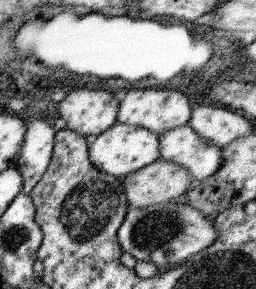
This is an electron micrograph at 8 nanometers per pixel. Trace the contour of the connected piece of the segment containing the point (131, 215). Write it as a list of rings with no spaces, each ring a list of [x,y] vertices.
[[[176,200],[162,206],[150,204],[144,210],[128,208],[116,232],[116,240],[120,242],[118,246],[122,248],[122,252],[128,252],[132,258],[136,258],[136,262],[152,262],[154,266],[158,266],[158,270],[166,270],[188,262],[192,256],[208,248],[216,240],[216,232],[212,220],[208,220],[196,208],[182,204],[182,200]]]

